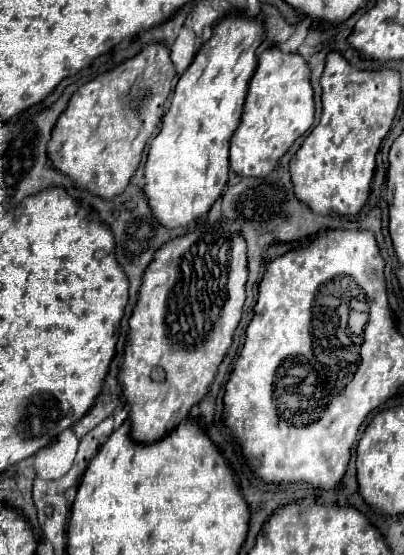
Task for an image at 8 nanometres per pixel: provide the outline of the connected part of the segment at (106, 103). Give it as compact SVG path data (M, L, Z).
M154 42L116 68L106 70L92 82L80 86L60 114L48 144L48 158L54 168L68 174L76 186L102 198L120 194L136 172L142 150L164 116L174 80L176 70L168 48Z

